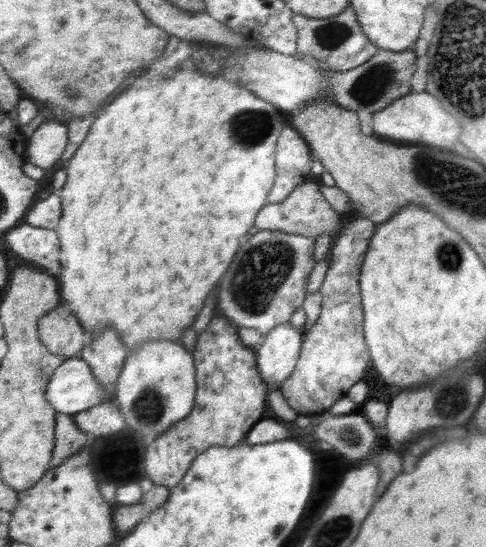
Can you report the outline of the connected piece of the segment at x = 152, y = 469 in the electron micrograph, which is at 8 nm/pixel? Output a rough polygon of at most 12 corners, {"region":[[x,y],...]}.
{"region":[[222,314],[197,334],[191,413],[148,446],[173,489],[265,414],[255,349]]}

